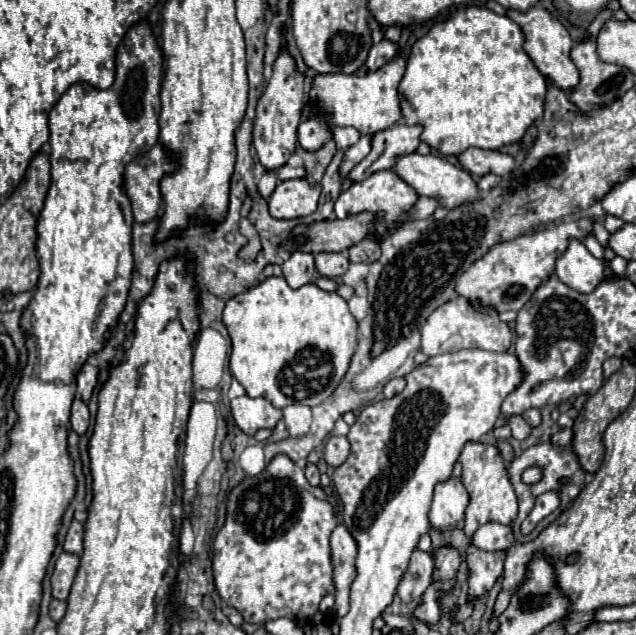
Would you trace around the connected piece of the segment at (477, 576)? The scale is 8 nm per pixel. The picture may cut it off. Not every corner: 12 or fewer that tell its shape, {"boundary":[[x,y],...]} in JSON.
{"boundary":[[466,550],[470,596],[482,596],[502,574],[506,552]]}

